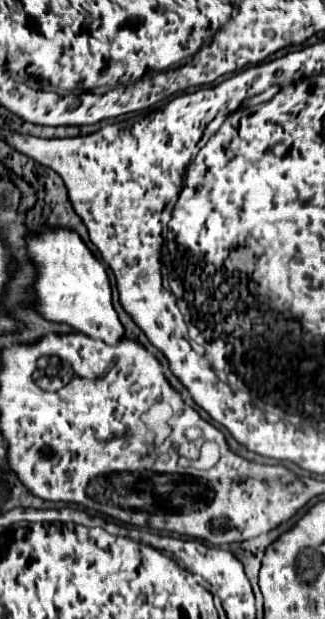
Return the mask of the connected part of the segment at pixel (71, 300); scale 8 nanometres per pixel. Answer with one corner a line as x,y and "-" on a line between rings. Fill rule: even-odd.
43,227
39,237
27,237
27,249
39,269
35,293
39,297
37,309
45,319
67,323
75,331
109,345
123,337
123,325
111,305
111,287
105,267
93,257
77,233

